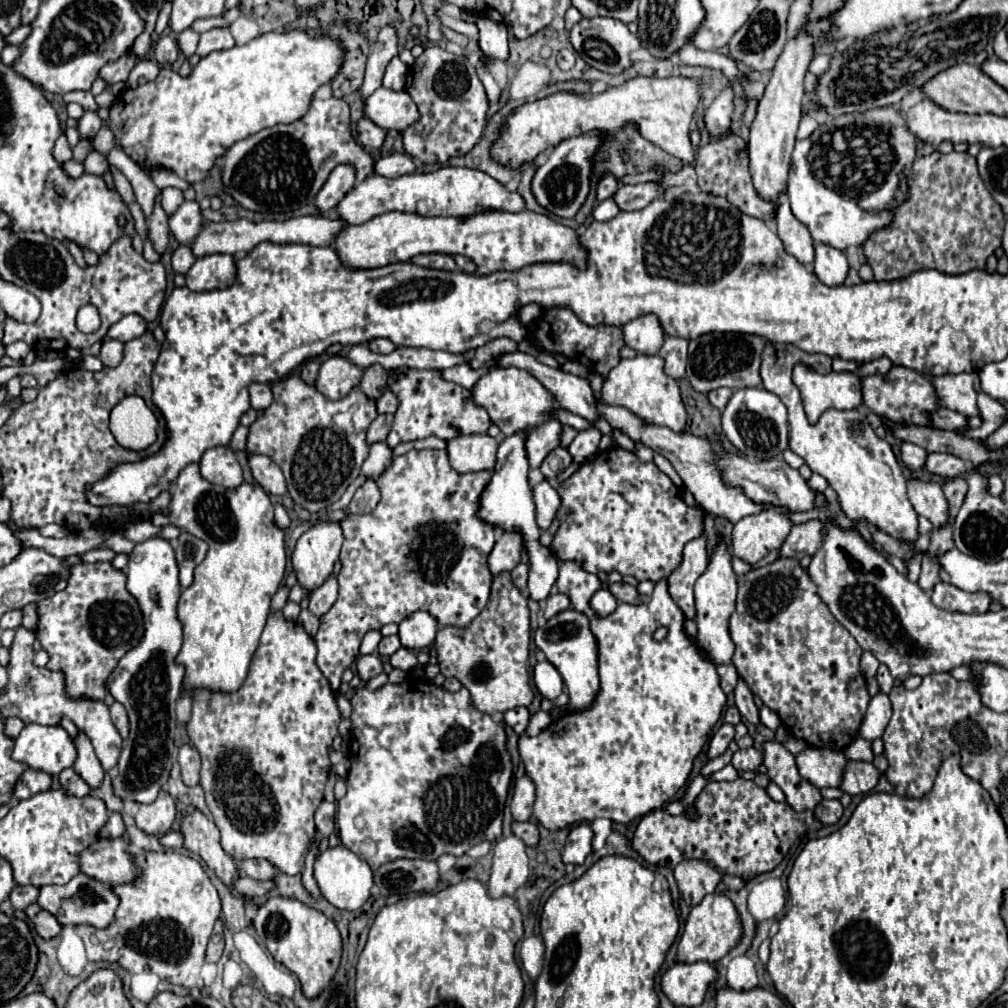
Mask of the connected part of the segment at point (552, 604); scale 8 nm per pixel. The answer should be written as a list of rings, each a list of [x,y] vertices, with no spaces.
[[[552,592],[548,598],[546,598],[546,608],[544,608],[544,618],[548,620],[546,612],[552,612],[552,610],[566,610],[566,600],[570,600],[566,594],[560,594],[560,592]]]

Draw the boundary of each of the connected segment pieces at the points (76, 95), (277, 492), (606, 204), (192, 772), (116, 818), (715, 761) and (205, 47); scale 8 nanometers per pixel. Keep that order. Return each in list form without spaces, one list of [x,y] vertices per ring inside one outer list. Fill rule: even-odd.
[[[74,90],[74,92],[68,92],[68,94],[64,94],[64,102],[66,102],[66,104],[78,102],[80,106],[88,106],[88,110],[98,112],[98,104],[96,104],[92,92],[88,92],[88,90]]]
[[[250,454],[248,456],[248,466],[252,470],[254,480],[268,492],[274,496],[282,496],[286,492],[286,480],[282,470],[268,458],[262,454]]]
[[[608,198],[608,200],[600,202],[600,204],[594,208],[594,218],[596,218],[596,220],[612,220],[618,212],[620,212],[618,204],[616,204],[612,198]]]
[[[182,746],[178,754],[178,764],[182,768],[182,780],[186,786],[196,786],[200,782],[201,758],[192,746]]]
[[[112,812],[110,814],[110,820],[106,822],[106,826],[102,828],[102,832],[100,832],[100,838],[118,838],[118,836],[122,836],[124,834],[124,822],[122,822],[122,816],[118,814],[118,812]]]
[[[732,740],[732,742],[730,742],[730,746],[728,746],[728,750],[726,750],[722,756],[712,758],[712,760],[708,760],[708,762],[702,766],[700,774],[702,774],[702,776],[710,776],[710,774],[714,774],[714,772],[722,770],[726,764],[730,764],[730,758],[732,758],[732,754],[734,754],[736,750],[738,750],[738,746],[736,746],[736,742]]]
[[[212,28],[204,34],[200,34],[200,42],[198,42],[198,56],[206,56],[214,50],[226,50],[234,46],[234,38],[230,34],[228,28]]]

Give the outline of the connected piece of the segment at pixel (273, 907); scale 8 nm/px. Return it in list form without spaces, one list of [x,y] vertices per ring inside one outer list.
[[[270,898],[258,908],[252,924],[274,960],[296,974],[306,998],[318,998],[328,988],[342,954],[342,938],[330,918],[292,898]]]

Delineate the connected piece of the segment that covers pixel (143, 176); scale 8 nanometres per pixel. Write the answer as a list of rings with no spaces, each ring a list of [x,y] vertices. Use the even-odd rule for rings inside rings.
[[[112,148],[110,154],[108,154],[108,162],[118,168],[126,178],[128,182],[132,184],[134,188],[134,196],[136,196],[136,202],[140,204],[146,220],[148,216],[152,214],[152,206],[156,202],[156,198],[160,196],[160,190],[156,188],[156,184],[152,182],[150,174],[146,170],[142,170],[130,156],[126,156],[120,148]]]

